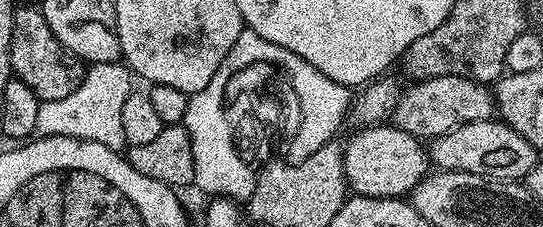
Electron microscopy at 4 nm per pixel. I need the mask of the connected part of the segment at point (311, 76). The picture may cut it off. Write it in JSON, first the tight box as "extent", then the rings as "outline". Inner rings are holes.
{"extent":[183,29,351,204],"outline":[[[242,29],[239,40],[235,40],[235,48],[231,48],[223,64],[219,64],[219,72],[211,76],[211,84],[188,95],[186,101],[189,103],[185,106],[183,125],[191,140],[191,156],[195,160],[193,186],[196,189],[201,189],[208,196],[224,196],[238,204],[244,203],[251,192],[255,192],[256,177],[245,171],[241,158],[236,156],[236,148],[229,143],[230,107],[242,96],[253,100],[264,95],[275,85],[274,80],[277,79],[273,78],[286,78],[295,99],[297,131],[280,143],[280,157],[284,161],[290,164],[302,162],[311,156],[311,152],[338,137],[337,129],[344,124],[345,118],[347,122],[351,110],[350,87],[323,76],[323,72],[307,64],[307,60],[295,56],[295,52],[287,52],[287,48],[271,44],[271,40],[263,40],[263,36],[254,30]],[[225,106],[229,106],[229,110]]]}

